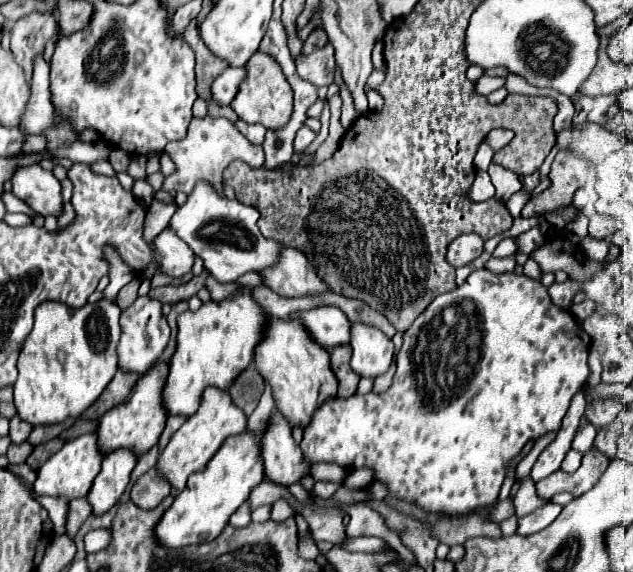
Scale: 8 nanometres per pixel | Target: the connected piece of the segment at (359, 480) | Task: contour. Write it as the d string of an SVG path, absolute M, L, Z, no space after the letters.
M352 469L350 475L346 477L344 485L348 489L364 489L364 487L370 487L372 481L374 481L374 471L372 469L368 469L368 471L364 471L364 469Z

